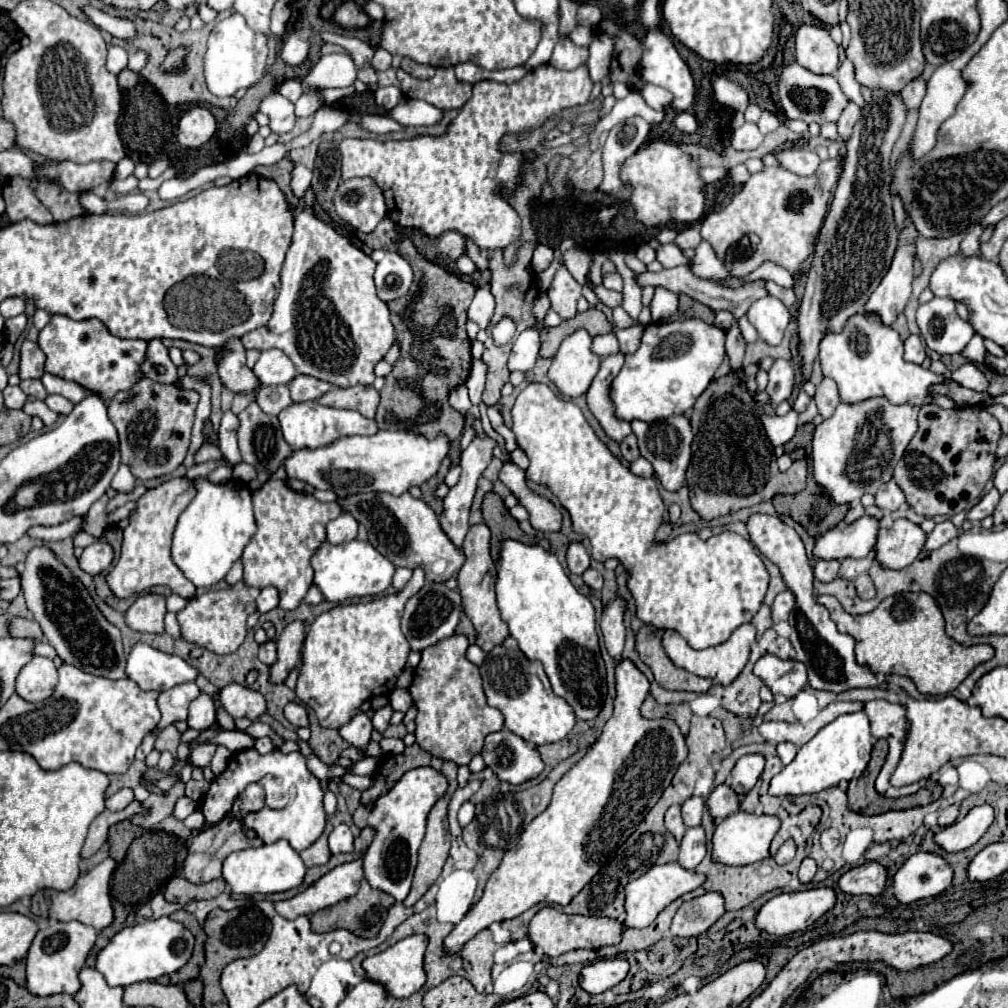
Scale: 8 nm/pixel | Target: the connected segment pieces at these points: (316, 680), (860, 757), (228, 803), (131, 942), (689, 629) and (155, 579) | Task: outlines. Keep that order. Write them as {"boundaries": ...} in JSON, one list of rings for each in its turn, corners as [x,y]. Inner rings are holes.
{"boundaries":[[[[421,568],[413,570],[413,574],[405,588],[393,596],[383,596],[371,602],[361,604],[349,604],[349,606],[335,606],[313,622],[307,630],[305,646],[303,646],[303,668],[297,680],[297,696],[315,710],[319,724],[325,728],[339,728],[351,720],[353,714],[359,712],[359,706],[365,700],[371,700],[375,696],[389,694],[391,688],[395,688],[397,676],[403,672],[407,656],[409,656],[409,642],[405,640],[399,624],[405,610],[407,600],[421,590],[425,584],[425,573]]],[[[865,712],[843,714],[835,718],[831,724],[821,728],[805,746],[799,748],[795,760],[787,764],[769,786],[769,794],[773,796],[801,796],[815,794],[827,788],[837,786],[843,780],[851,780],[863,774],[867,762],[871,758],[873,736],[869,732],[869,720]]],[[[253,748],[251,750],[241,750],[235,752],[227,764],[227,770],[221,772],[219,776],[215,776],[215,780],[211,782],[209,792],[205,794],[205,798],[201,800],[201,812],[205,816],[205,822],[209,826],[217,824],[233,806],[233,800],[245,790],[247,784],[251,782],[261,782],[263,778],[281,780],[281,791],[287,791],[287,804],[275,804],[275,806],[265,806],[263,810],[249,814],[245,820],[251,820],[251,830],[265,842],[265,844],[273,844],[281,838],[285,838],[293,850],[301,852],[305,848],[309,848],[325,830],[325,810],[323,810],[323,790],[319,786],[319,780],[309,772],[307,768],[307,760],[301,752],[289,752],[283,754],[278,748],[272,752],[261,756],[257,754]]],[[[169,916],[147,920],[137,926],[125,926],[97,954],[97,970],[105,976],[109,986],[129,986],[135,982],[157,980],[159,976],[179,970],[191,958],[193,942],[193,934]]],[[[529,384],[529,386],[517,396],[517,400],[515,400],[513,408],[511,408],[511,418],[513,418],[511,430],[513,430],[515,436],[517,436],[517,444],[519,444],[519,448],[529,456],[529,462],[531,462],[531,466],[527,468],[527,478],[533,480],[533,482],[537,482],[537,484],[545,484],[545,486],[559,498],[559,502],[569,510],[571,520],[573,520],[573,530],[575,530],[577,534],[583,534],[583,536],[587,536],[587,538],[591,540],[591,556],[593,556],[595,560],[605,562],[607,558],[617,558],[617,560],[625,566],[625,570],[629,572],[627,588],[629,588],[629,592],[633,594],[635,608],[637,608],[637,618],[639,618],[641,622],[651,624],[651,626],[657,626],[659,630],[675,630],[675,632],[679,632],[679,634],[687,640],[687,644],[689,644],[691,648],[703,650],[703,648],[717,646],[717,644],[725,642],[741,624],[753,620],[753,616],[755,616],[757,610],[761,608],[763,598],[765,598],[765,594],[767,594],[769,572],[767,572],[761,556],[757,554],[755,546],[753,546],[749,540],[745,540],[743,536],[739,536],[739,534],[735,534],[735,532],[721,532],[721,534],[717,534],[717,536],[711,536],[709,540],[701,540],[697,534],[691,534],[691,532],[689,532],[689,534],[681,534],[681,536],[677,536],[677,538],[673,538],[673,540],[669,540],[669,542],[655,542],[655,532],[657,532],[657,528],[661,526],[663,514],[665,514],[665,504],[663,504],[663,500],[661,500],[661,496],[659,496],[655,478],[641,478],[641,476],[633,474],[627,466],[623,466],[623,464],[619,462],[619,458],[595,436],[593,428],[591,428],[591,426],[587,424],[587,420],[583,418],[583,412],[579,410],[579,406],[573,404],[573,402],[569,402],[569,400],[559,398],[547,384]]],[[[187,476],[171,478],[155,488],[149,488],[139,500],[137,508],[129,514],[129,526],[123,530],[125,548],[119,556],[119,562],[107,574],[107,584],[117,598],[129,598],[131,594],[139,594],[149,590],[151,586],[163,584],[169,586],[175,594],[193,596],[195,586],[183,576],[183,572],[171,560],[171,536],[177,524],[179,514],[187,508],[187,504],[195,498],[197,488],[193,480]]]]}

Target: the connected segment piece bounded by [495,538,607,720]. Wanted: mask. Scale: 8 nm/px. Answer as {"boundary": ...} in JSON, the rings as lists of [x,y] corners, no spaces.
{"boundary":[[[505,538],[495,564],[497,604],[511,636],[519,642],[519,648],[529,660],[543,664],[553,692],[573,706],[577,718],[595,718],[607,696],[607,684],[591,600],[577,592],[555,552],[547,552],[537,544]]]}

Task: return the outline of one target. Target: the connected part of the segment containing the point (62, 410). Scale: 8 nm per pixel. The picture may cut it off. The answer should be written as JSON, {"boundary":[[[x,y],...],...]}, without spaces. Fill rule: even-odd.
{"boundary":[[[47,396],[47,400],[45,400],[45,404],[53,410],[53,412],[57,412],[57,414],[69,414],[71,410],[73,410],[73,402],[69,402],[69,398],[65,398],[65,396]]]}

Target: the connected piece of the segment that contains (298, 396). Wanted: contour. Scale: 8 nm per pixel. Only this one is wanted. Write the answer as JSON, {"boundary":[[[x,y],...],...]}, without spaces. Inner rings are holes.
{"boundary":[[[297,374],[293,382],[289,382],[289,390],[293,402],[307,402],[321,398],[325,392],[331,390],[331,384],[321,382],[319,378],[309,378],[307,374]]]}

